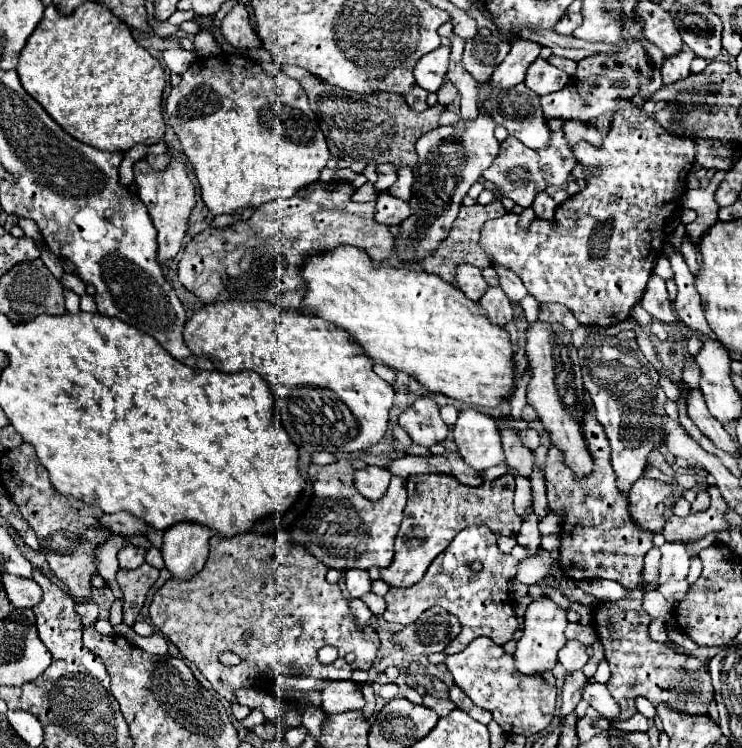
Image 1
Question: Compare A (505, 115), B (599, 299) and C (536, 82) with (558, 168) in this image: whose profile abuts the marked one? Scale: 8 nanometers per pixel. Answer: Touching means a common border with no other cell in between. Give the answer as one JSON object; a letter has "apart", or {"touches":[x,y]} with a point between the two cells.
{"A":{"touches":[531,147]},"B":{"touches":[574,157]},"C":"apart"}

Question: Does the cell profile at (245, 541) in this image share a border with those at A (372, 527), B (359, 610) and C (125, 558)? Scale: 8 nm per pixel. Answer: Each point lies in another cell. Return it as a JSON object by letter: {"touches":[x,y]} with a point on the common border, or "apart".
{"A":{"touches":[305,550]},"B":{"touches":[354,616]},"C":"apart"}

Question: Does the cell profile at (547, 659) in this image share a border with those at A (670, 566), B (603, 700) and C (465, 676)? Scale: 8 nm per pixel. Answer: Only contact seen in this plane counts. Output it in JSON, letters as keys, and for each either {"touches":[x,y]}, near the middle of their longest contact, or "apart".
{"A":"apart","B":"apart","C":{"touches":[520,670]}}

